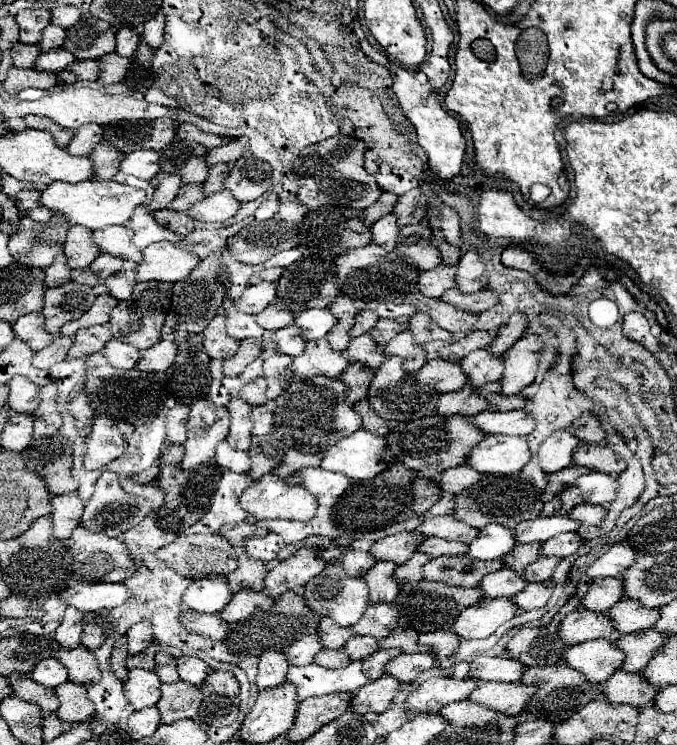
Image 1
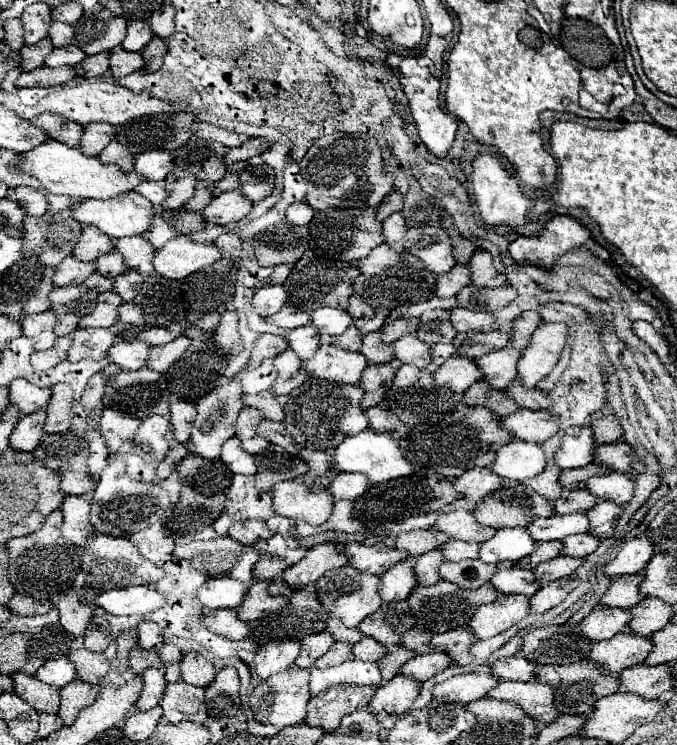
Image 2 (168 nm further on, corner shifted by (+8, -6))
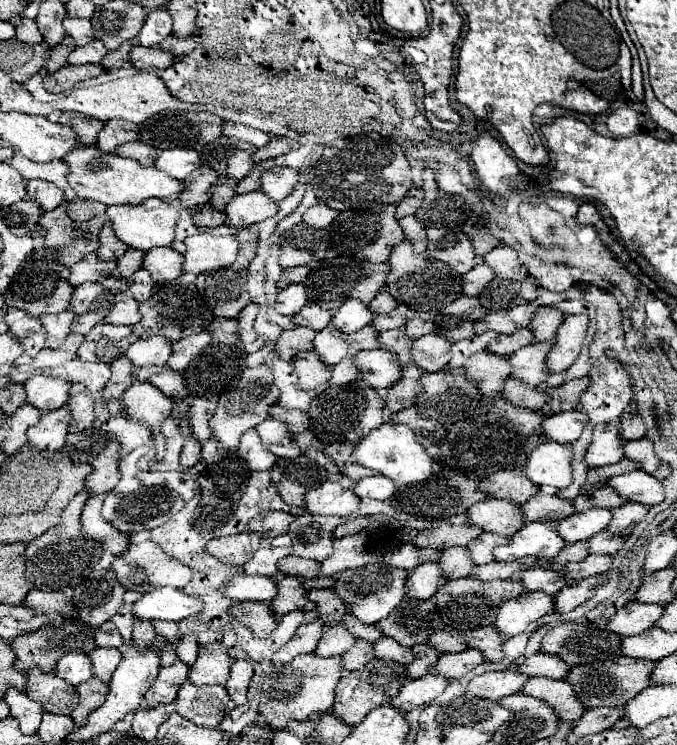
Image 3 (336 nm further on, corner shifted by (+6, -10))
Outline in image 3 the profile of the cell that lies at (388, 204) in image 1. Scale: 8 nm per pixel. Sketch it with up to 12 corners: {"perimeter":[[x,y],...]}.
{"perimeter":[[412,190],[396,206],[396,218],[418,210],[424,192]]}

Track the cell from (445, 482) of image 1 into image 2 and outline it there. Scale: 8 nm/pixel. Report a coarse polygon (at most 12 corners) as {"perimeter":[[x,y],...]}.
{"perimeter":[[472,468],[454,480],[454,488],[482,502],[506,488],[488,468]]}

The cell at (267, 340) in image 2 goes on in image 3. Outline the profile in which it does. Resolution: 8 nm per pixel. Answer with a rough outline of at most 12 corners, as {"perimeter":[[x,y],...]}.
{"perimeter":[[310,328],[284,330],[274,344],[282,360],[300,350],[312,350],[316,332]]}

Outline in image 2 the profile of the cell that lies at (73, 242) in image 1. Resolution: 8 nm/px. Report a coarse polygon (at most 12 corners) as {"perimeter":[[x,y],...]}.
{"perimeter":[[86,226],[72,254],[94,262],[114,250],[114,238]]}

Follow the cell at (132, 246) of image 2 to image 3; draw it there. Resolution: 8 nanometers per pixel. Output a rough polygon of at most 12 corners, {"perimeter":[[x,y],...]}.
{"perimeter":[[172,248],[144,252],[156,282],[180,276],[182,254]]}

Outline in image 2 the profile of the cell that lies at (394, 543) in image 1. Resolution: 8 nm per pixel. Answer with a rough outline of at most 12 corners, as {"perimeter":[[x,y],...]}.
{"perimeter":[[438,528],[404,532],[396,548],[418,558],[450,540]]}

